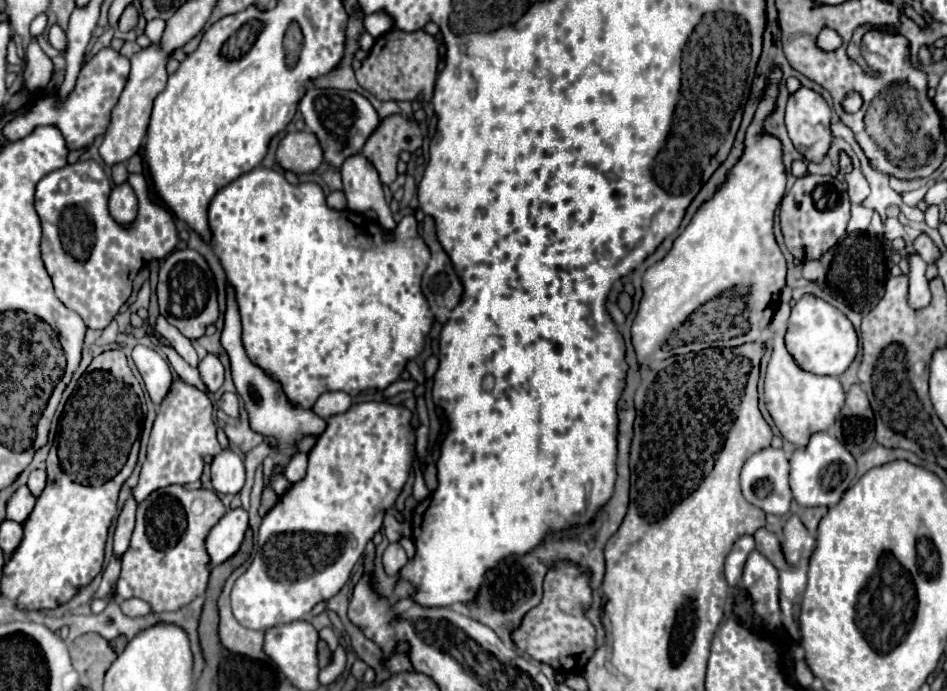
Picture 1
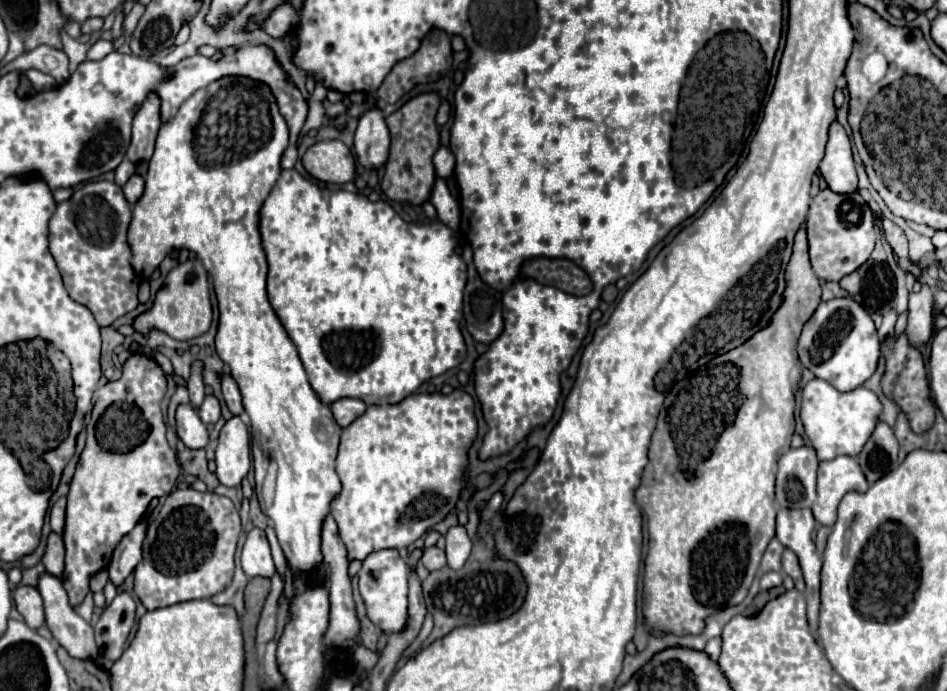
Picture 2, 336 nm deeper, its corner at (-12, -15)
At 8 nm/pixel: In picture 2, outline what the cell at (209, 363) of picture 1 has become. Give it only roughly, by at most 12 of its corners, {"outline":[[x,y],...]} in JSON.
{"outline":[[206,396],[200,406],[202,422],[216,424],[220,404],[216,396]]}

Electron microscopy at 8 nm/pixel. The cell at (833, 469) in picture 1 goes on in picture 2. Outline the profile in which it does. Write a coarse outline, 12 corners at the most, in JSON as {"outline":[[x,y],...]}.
{"outline":[[854,456],[820,462],[814,518],[834,526],[848,492],[866,492]]}

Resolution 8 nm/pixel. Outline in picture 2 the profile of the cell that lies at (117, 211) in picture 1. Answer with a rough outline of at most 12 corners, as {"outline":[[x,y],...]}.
{"outline":[[130,176],[124,184],[124,196],[130,204],[144,192],[144,178]]}

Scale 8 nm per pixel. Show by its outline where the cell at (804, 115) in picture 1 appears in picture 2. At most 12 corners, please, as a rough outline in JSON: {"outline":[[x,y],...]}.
{"outline":[[834,122],[820,172],[832,192],[852,194],[858,176],[846,130]]}

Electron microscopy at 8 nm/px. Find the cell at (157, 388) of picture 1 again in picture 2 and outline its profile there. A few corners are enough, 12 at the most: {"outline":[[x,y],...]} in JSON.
{"outline":[[184,404],[176,412],[176,430],[190,450],[206,448],[208,430],[196,410]]}

